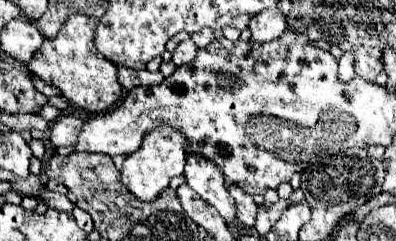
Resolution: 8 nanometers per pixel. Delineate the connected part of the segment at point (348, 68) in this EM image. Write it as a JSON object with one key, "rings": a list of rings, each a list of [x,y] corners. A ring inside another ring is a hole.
{"rings":[[[343,53],[343,57],[339,59],[339,79],[341,81],[351,81],[353,77],[355,77],[353,57],[349,53]]]}

